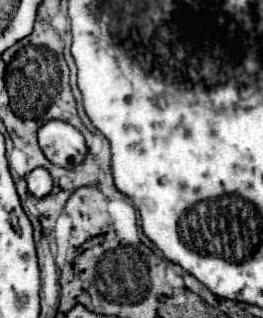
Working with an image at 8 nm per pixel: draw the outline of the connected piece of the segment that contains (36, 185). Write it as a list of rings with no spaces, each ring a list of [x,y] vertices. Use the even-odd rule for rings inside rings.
[[[43,167],[33,169],[33,171],[25,177],[25,181],[27,181],[27,189],[29,189],[35,197],[39,197],[39,199],[45,197],[45,195],[49,195],[51,189],[53,189],[51,175],[49,175],[49,171],[43,169]]]

